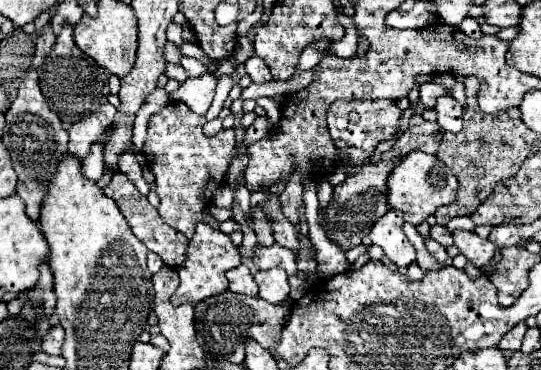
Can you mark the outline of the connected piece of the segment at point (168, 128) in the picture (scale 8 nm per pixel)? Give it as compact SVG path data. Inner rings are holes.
M172 101L150 117L148 139L144 143L144 155L156 175L156 193L160 197L158 213L170 227L178 229L188 239L194 235L194 225L198 221L204 221L218 229L220 221L206 213L206 207L214 191L226 179L236 145L234 129L222 129L214 137L204 135L204 119L206 117L196 115L186 103Z

